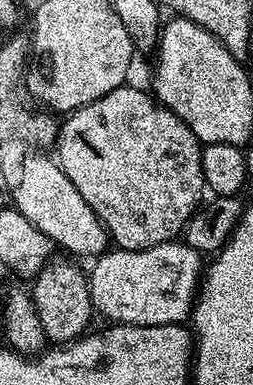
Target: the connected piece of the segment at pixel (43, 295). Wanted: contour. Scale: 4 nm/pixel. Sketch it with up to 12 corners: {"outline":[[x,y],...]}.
{"outline":[[51,257],[32,293],[47,339],[91,329],[90,283],[69,257]]}

